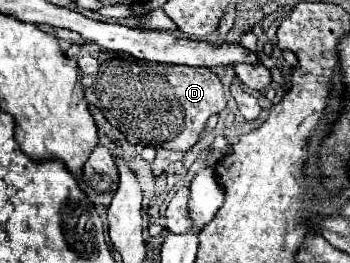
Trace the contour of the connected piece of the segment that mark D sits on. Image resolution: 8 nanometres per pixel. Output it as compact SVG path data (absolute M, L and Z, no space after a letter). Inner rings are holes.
M73 44L66 51L83 70L85 98L97 106L107 122L135 146L161 146L173 152L191 150L205 130L211 114L225 110L225 94L221 80L205 66L177 66L161 62L145 62L125 54L109 54L95 44Z

